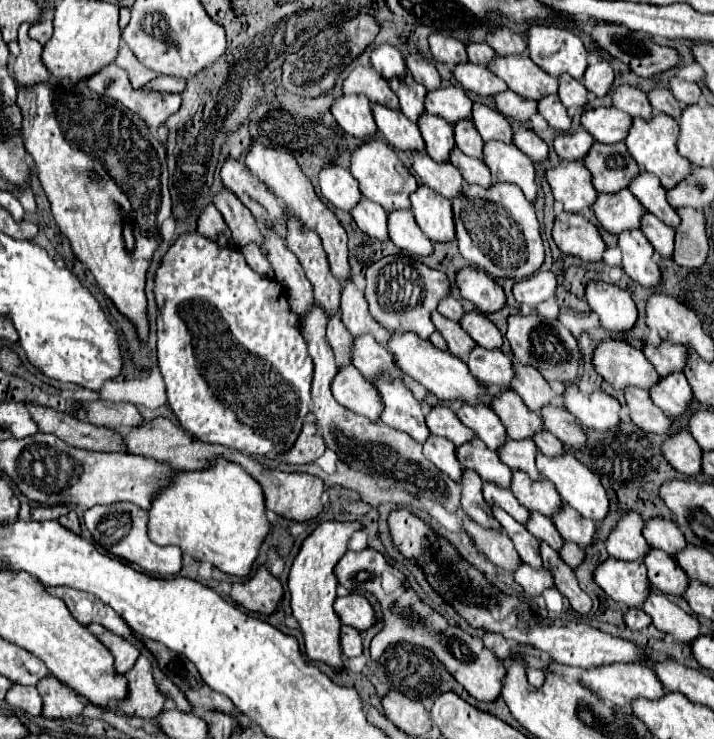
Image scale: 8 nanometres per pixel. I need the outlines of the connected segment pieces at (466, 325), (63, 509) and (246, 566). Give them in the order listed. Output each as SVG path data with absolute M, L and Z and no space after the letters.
M466 312L460 326L486 350L496 350L502 346L500 330L480 312Z
M36 506L32 508L32 520L44 522L44 520L56 520L60 516L68 514L68 506Z
M224 456L198 472L174 472L174 480L152 496L148 510L148 536L154 544L178 546L194 560L210 562L238 578L248 576L268 530L260 484Z

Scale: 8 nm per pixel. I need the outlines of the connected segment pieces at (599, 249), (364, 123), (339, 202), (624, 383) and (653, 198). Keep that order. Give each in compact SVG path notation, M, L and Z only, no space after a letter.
M558 214L552 238L564 254L576 256L584 262L600 262L602 254L606 252L606 244L598 228L592 222L584 220L582 214Z
M340 96L332 104L330 112L336 122L354 138L370 140L378 132L372 116L372 104L366 96Z
M338 166L324 168L320 172L320 188L324 198L344 212L350 212L350 208L354 208L354 204L362 200L358 182L346 168L338 168Z
M604 340L596 348L594 368L616 390L624 390L628 386L650 390L660 380L644 352L620 340Z
M642 172L630 182L630 192L642 202L642 206L654 214L658 220L662 220L666 226L676 228L678 226L678 212L668 204L666 190L660 186L660 180L654 174Z

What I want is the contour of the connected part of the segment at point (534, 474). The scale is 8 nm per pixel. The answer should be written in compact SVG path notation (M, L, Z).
M526 438L526 440L508 440L500 450L498 456L500 460L510 468L510 470L520 470L526 472L532 480L544 480L542 474L536 468L536 454L538 448L534 444L534 440Z

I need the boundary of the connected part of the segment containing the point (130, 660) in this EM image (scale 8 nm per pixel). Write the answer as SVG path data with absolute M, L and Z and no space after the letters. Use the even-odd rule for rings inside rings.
M88 624L86 628L88 628L98 640L102 640L102 644L110 650L110 654L114 656L114 668L116 668L118 674L124 674L124 672L128 672L128 670L134 666L134 662L136 662L136 658L138 658L140 652L138 652L130 642L122 640L120 636L114 636L114 634L108 632L106 628L102 628L100 624Z

